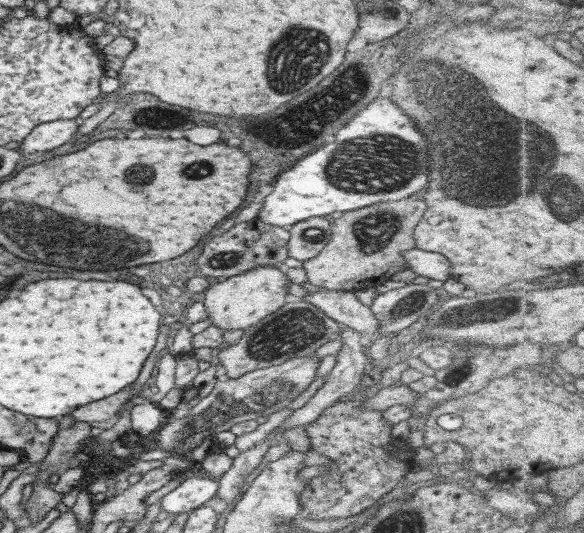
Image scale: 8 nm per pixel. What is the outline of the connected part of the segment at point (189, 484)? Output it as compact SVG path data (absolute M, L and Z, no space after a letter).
M198 475L183 480L178 487L165 494L160 500L161 510L169 514L199 508L216 494L218 482Z

